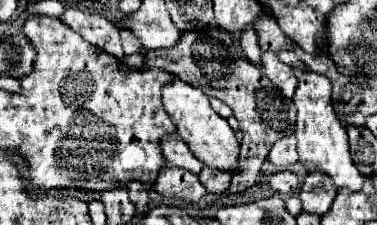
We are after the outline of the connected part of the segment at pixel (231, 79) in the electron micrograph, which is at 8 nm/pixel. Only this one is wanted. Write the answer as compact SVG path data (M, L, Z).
M214 30L208 32L180 32L180 40L176 42L174 48L162 48L162 50L146 50L142 48L144 56L144 68L164 68L166 72L176 74L180 80L194 84L194 86L204 86L210 90L204 90L208 96L216 96L222 102L226 102L238 124L240 130L244 132L244 140L240 144L240 172L232 176L232 186L228 194L242 192L244 188L252 186L258 182L260 168L276 140L282 136L294 134L294 124L296 124L296 108L294 104L284 98L284 94L276 88L268 90L268 78L262 76L260 68L250 64L250 60L232 48L228 40L218 40Z

